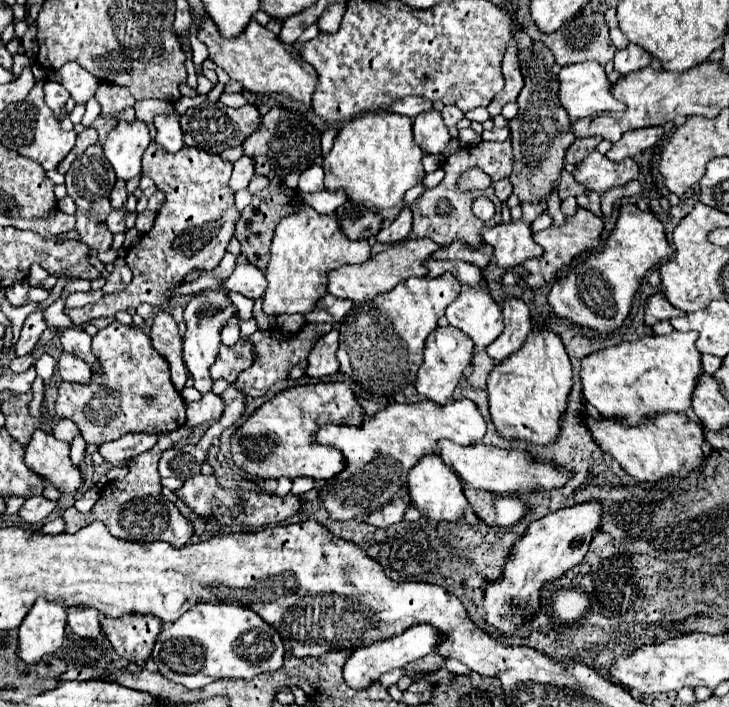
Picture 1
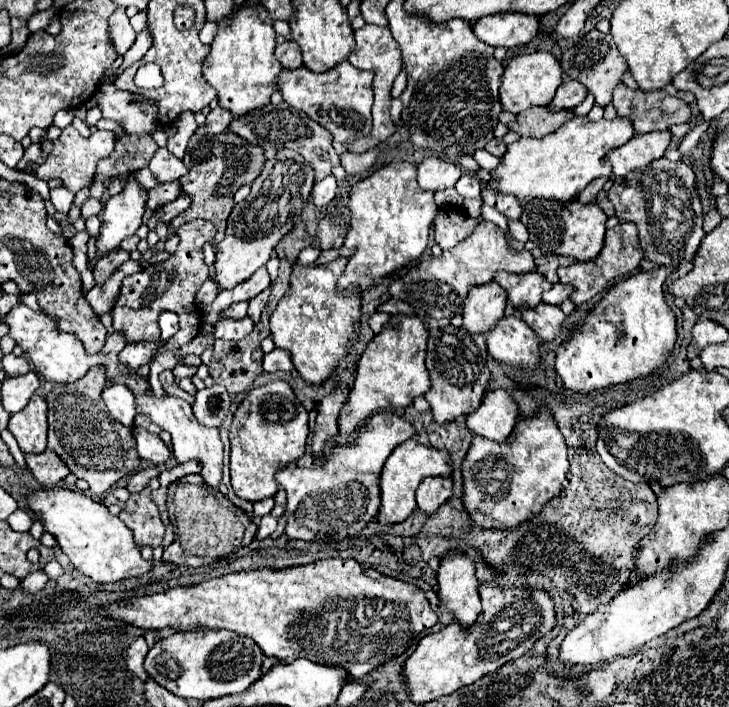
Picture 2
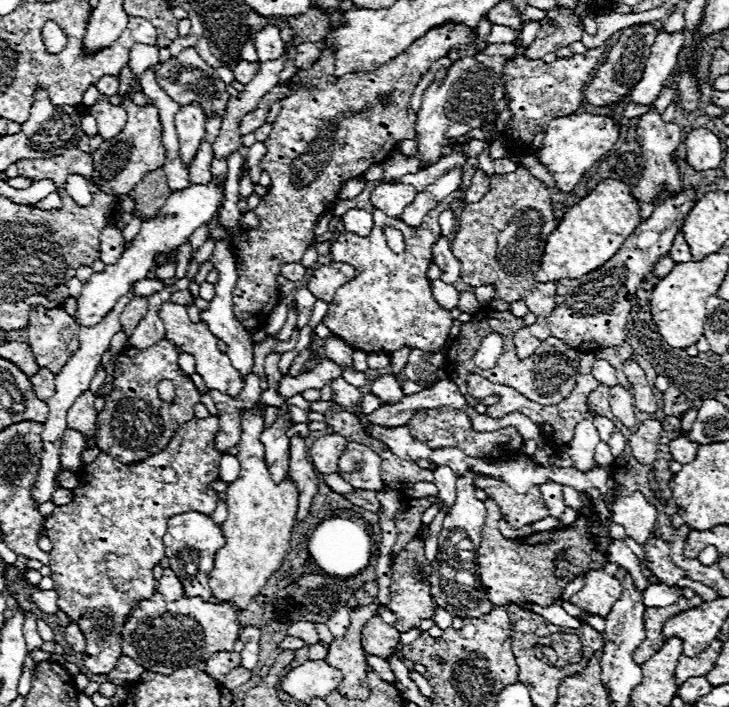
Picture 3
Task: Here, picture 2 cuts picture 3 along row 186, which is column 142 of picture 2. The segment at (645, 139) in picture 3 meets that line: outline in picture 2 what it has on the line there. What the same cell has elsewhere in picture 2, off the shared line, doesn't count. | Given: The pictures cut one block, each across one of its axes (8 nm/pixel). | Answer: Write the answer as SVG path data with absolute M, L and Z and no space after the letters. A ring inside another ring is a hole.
M138 636L138 638L130 644L130 648L128 648L128 652L126 652L126 666L128 666L140 680L146 680L146 678L148 678L148 674L146 674L146 670L144 670L144 666L142 666L146 654L148 654L148 644L146 644L144 636Z

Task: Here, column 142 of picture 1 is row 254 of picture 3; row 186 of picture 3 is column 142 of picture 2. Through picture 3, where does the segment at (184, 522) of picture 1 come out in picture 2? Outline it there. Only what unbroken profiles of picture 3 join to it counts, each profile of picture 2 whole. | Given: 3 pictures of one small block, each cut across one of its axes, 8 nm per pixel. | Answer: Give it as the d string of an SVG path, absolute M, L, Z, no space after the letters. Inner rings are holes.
M146 486L142 492L130 494L124 512L120 512L120 520L132 530L138 548L158 548L164 538L164 522L160 520L160 512L152 502L150 492L152 490Z

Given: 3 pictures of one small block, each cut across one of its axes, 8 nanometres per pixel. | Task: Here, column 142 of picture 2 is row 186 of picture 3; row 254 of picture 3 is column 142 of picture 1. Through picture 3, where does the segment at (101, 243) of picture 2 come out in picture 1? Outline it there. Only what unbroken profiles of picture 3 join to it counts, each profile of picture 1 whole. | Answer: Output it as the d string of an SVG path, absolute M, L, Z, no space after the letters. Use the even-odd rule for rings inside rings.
M120 120L102 144L104 156L122 180L130 180L142 172L142 154L150 144L148 124L140 120Z

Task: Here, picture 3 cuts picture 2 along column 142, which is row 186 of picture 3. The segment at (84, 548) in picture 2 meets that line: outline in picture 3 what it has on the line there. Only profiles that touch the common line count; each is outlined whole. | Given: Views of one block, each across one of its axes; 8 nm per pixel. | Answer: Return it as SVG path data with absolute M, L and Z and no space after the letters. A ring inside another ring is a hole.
M592 112L558 116L548 124L544 144L536 152L536 156L548 168L548 172L554 174L560 192L572 192L574 186L580 182L582 174L588 168L592 168L592 164L598 162L608 150L612 150L612 146L618 140L618 134L620 128L614 124L610 116L592 114Z

